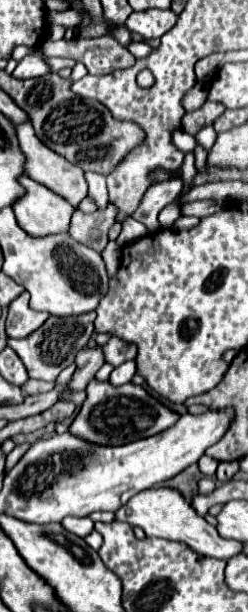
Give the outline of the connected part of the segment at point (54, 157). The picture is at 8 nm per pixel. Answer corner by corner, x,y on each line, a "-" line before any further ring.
22,123
16,127
18,133
18,141
22,151
26,153
26,175
32,177
34,181
46,185
48,189
52,189
54,193
62,195
72,207
78,207
82,197
88,195
88,187
86,187
86,179
84,179
84,171
78,165
70,165
68,159
62,159
62,155
58,155
56,151
50,151
34,133
32,123

